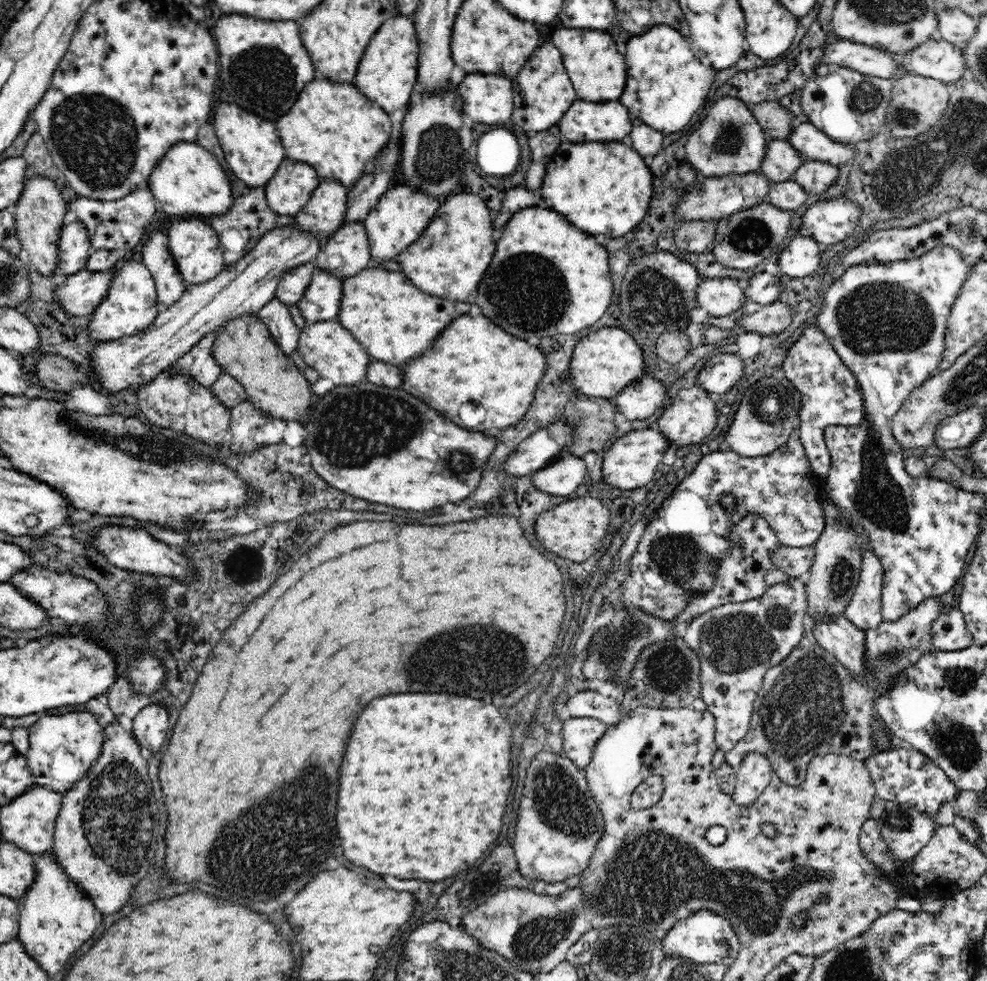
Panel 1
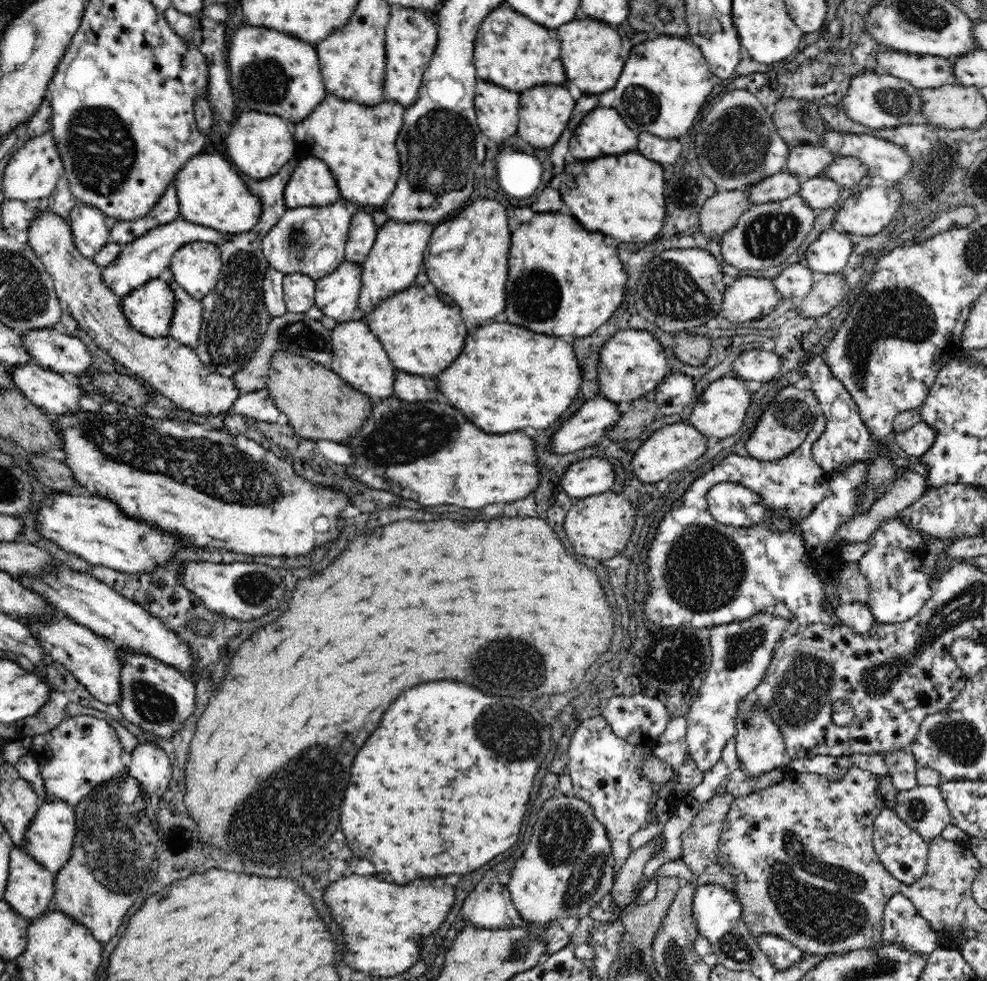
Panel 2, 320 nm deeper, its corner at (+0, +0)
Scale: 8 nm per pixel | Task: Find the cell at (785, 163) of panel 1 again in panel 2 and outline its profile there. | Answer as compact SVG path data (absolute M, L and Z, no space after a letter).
M822 144L790 146L790 150L786 154L786 164L783 168L795 177L805 180L820 176L824 168L834 162L835 157L834 153L830 153L830 149Z

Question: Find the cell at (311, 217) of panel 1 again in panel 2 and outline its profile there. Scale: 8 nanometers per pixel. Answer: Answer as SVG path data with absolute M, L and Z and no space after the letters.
M342 197L326 206L287 208L262 240L262 251L269 264L283 275L299 273L318 281L346 261L345 244L350 223L361 209L357 203Z

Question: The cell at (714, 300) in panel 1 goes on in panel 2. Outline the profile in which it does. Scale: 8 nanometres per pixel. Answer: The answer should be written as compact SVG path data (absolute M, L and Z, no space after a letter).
M738 278L723 291L722 314L734 324L760 320L776 308L781 297L770 278Z

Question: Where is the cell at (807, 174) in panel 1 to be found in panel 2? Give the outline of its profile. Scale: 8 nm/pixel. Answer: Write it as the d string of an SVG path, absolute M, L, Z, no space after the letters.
M836 156L834 162L824 168L821 176L836 181L845 193L850 193L856 189L860 180L868 174L870 174L868 167L856 157Z

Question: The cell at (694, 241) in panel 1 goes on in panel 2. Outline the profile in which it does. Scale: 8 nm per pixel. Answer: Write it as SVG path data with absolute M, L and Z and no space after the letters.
M723 191L714 193L700 210L700 230L710 240L720 240L748 208L750 197L746 191Z

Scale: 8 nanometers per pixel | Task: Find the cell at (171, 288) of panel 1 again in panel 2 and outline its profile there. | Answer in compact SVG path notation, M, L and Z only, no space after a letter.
M174 278L168 285L174 291L175 299L175 314L170 320L169 336L195 349L199 327L202 326L202 304L178 285Z

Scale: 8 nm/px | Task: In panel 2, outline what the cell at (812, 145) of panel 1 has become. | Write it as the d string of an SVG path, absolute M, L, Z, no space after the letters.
M822 132L821 144L840 157L856 157L868 167L870 175L879 175L888 182L898 182L908 172L909 158L898 145L869 134Z

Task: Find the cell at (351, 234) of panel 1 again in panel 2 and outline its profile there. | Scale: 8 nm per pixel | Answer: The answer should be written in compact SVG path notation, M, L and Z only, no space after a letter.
M361 209L358 210L350 223L345 244L345 258L356 264L366 261L371 248L374 247L376 240L375 232L377 226L370 215L370 212Z

